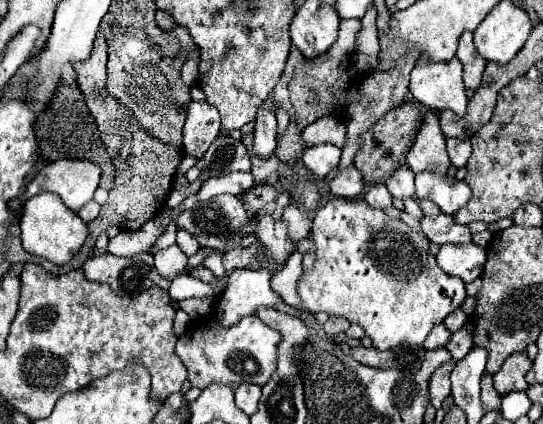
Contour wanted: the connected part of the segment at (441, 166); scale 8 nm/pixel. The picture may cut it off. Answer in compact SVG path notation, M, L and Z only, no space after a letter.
M429 111L423 119L415 143L407 153L407 165L411 171L433 171L441 177L447 175L451 161L445 151L445 137L441 133L439 119L433 111Z

